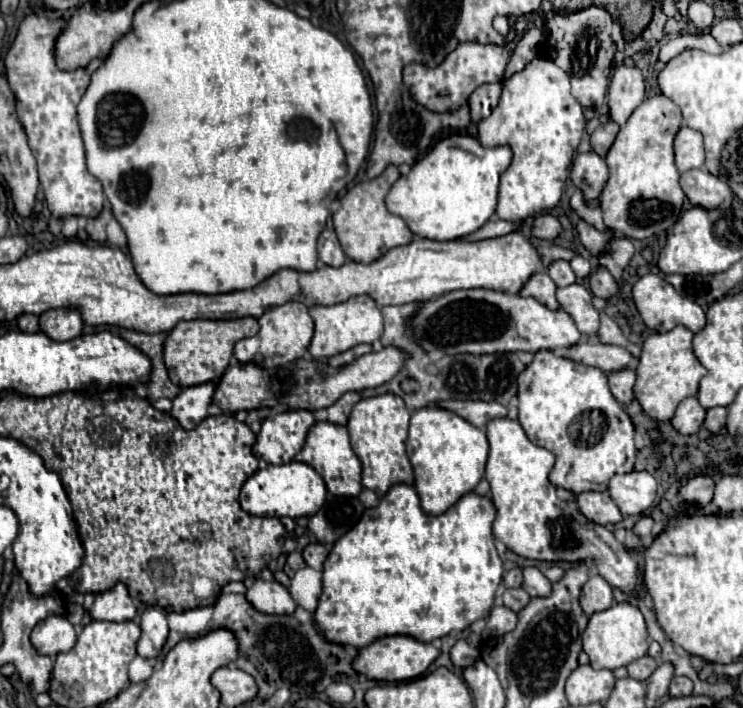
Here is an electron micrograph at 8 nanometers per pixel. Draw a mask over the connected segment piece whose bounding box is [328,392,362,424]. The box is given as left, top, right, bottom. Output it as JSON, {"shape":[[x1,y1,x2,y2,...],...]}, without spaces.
{"shape":[[348,392,344,394,340,400,336,400,330,408,328,408,328,422,332,424,346,424,352,406,362,400,362,396,358,392]]}

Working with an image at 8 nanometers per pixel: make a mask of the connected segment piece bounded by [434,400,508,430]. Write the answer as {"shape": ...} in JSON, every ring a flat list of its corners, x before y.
{"shape":[[440,400,434,404,436,408,450,408,450,412,458,412,464,420,470,420,476,428,486,428,488,420,504,418,506,408,498,402,482,402,482,400]]}

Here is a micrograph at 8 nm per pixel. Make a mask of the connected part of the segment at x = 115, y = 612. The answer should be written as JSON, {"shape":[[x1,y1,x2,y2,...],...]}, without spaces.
{"shape":[[116,584,110,590,96,594,94,604,90,606,88,612,94,620,122,622,122,620,132,620,136,616,136,606,128,596,126,586]]}

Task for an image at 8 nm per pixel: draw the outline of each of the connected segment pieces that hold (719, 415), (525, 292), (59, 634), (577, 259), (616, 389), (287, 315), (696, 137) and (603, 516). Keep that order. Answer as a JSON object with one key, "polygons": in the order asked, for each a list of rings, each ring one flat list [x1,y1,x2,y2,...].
{"polygons":[[[722,406,710,408,710,410,706,412,706,420,704,420,702,426,704,426,708,432,712,432,712,434,720,434,720,432,724,430,724,426,726,426,726,408,722,408]],[[538,272,534,274,524,288,520,290,520,296,532,296,536,298,540,304,548,306,550,310,558,310,560,304,556,300,556,284,550,280,548,272]],[[50,616,42,622,38,622,32,630,32,644,40,654,46,656,56,656,60,652,70,652,76,644,76,630,74,626,62,618,62,616]],[[576,254,576,256,570,260,570,266,572,266,574,274,578,276,578,280,590,276,590,264,588,264,588,260,584,260,580,254]],[[622,368,618,372,610,372,608,374,608,384,610,384,610,392,614,394,614,398,618,402,628,404,634,396,632,396,632,386,634,386,634,370,630,368]],[[286,302,278,308,270,308,262,314,258,322,260,322,260,332,254,338,236,342,234,356,244,364,252,362,260,368,280,368,292,364,306,352,314,334,314,322,308,314,308,308,302,302]],[[682,124,674,138,674,152,676,152,676,168,680,172,702,168,704,166,704,144,702,134]],[[582,492,582,494,578,494,576,500,578,500,580,512,590,522,596,522,596,524,602,524,608,528,622,522,622,512,612,502,608,492]]]}

